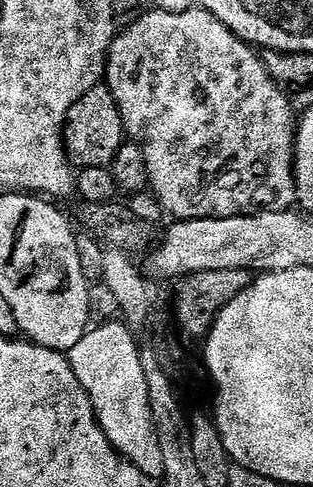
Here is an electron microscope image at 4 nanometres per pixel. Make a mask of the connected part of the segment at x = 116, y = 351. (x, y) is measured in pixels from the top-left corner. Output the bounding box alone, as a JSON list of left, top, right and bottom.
[67,321,153,456]

